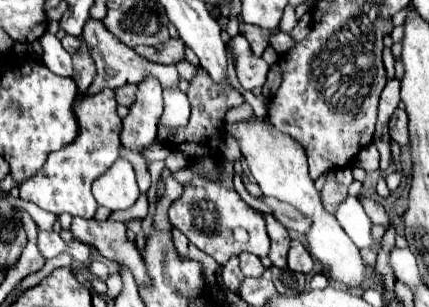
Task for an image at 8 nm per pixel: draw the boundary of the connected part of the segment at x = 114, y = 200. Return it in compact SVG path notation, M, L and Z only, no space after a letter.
M117 159L101 177L93 181L93 197L109 211L129 209L139 197L133 165L127 159Z

